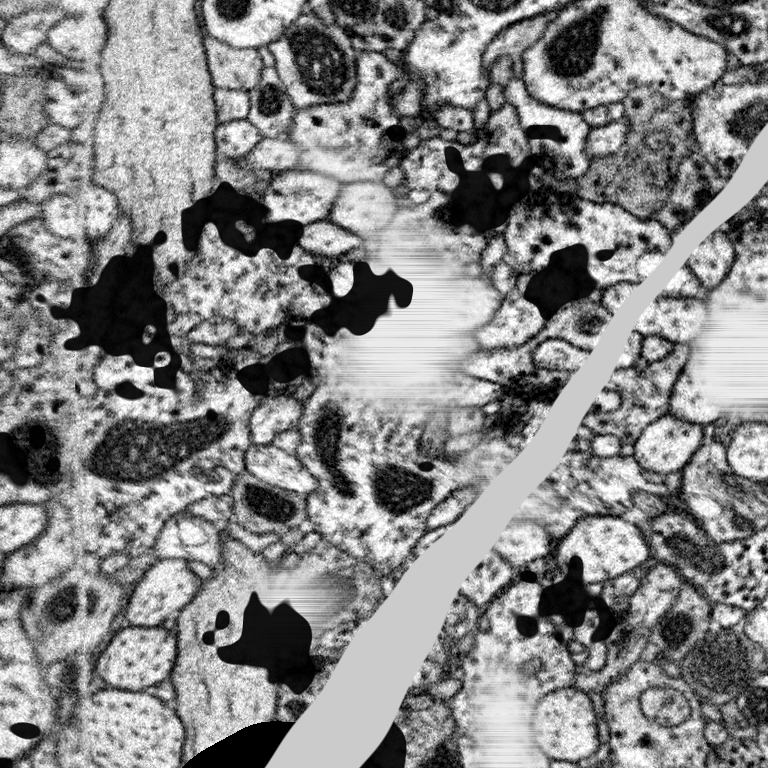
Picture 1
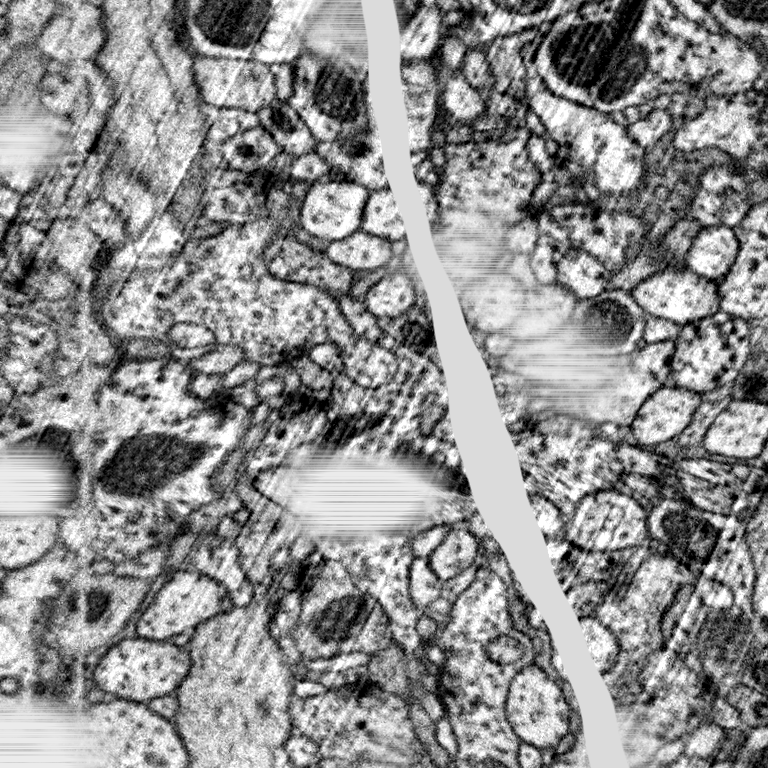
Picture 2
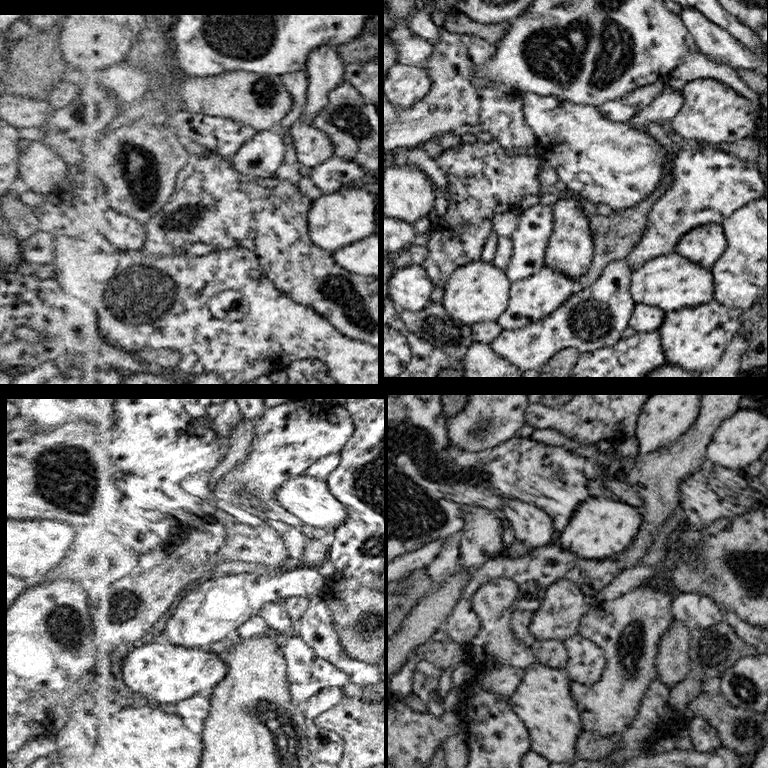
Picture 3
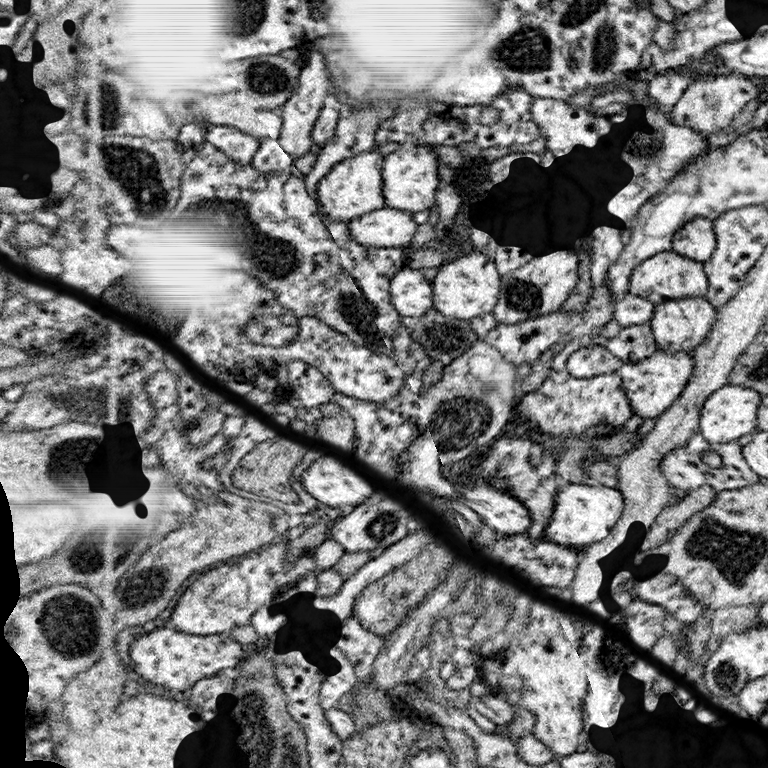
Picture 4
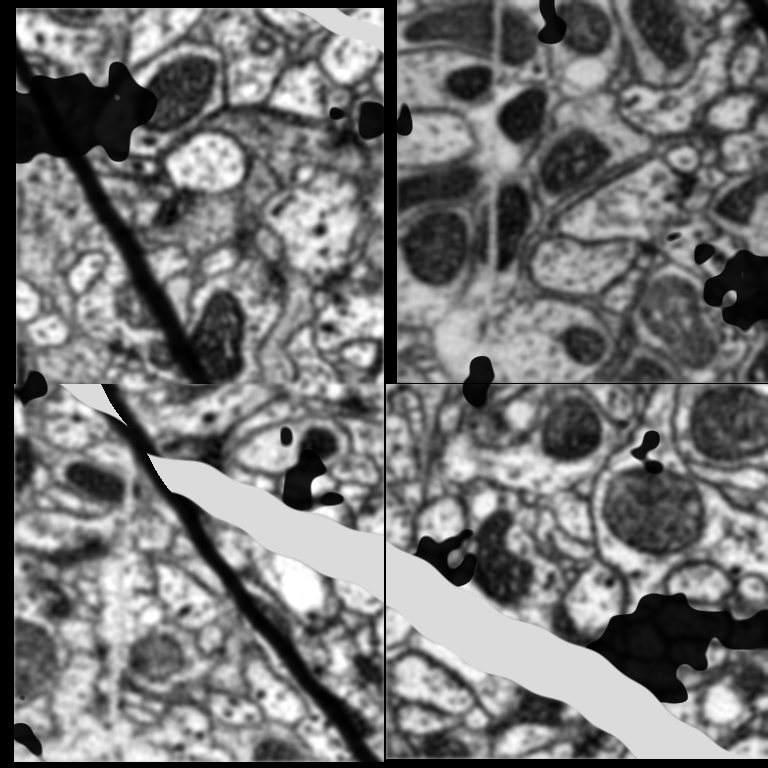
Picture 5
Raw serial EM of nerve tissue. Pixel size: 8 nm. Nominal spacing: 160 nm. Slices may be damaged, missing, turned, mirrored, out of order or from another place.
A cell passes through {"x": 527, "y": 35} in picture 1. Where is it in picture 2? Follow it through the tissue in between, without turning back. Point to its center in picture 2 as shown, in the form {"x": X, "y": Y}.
{"x": 507, "y": 104}

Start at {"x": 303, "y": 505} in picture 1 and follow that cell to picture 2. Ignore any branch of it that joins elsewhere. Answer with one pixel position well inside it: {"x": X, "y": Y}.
{"x": 271, "y": 528}

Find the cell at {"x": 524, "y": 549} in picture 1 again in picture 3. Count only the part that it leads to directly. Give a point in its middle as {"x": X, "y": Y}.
{"x": 529, "y": 524}

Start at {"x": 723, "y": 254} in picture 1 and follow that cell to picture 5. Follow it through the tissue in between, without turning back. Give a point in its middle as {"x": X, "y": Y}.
{"x": 704, "y": 582}

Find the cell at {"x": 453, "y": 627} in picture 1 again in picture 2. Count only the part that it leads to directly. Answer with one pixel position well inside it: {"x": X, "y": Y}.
{"x": 425, "y": 584}

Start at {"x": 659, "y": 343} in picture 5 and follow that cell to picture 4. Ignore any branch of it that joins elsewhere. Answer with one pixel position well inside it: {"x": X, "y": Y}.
{"x": 303, "y": 669}

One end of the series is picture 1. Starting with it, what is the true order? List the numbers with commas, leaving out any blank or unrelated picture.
1, 2, 3, 4, 5

